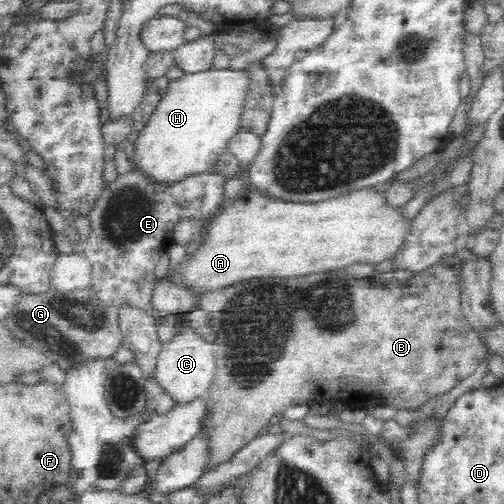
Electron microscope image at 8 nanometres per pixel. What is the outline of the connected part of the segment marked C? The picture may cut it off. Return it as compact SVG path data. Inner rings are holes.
M187 318L186 326L175 332L172 339L164 343L155 364L156 381L170 394L174 403L190 402L192 399L206 396L209 386L217 373L215 346L205 338L199 330L190 325Z

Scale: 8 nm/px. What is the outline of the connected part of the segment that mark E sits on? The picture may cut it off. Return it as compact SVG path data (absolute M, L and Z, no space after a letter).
M131 170L125 174L118 175L114 181L112 181L106 188L100 198L98 198L97 206L94 206L92 212L89 215L89 222L91 226L91 234L88 236L88 240L82 244L82 252L90 259L92 266L92 273L89 286L89 292L95 295L101 301L101 304L106 306L113 306L114 308L137 308L150 314L154 309L154 289L156 289L156 278L154 277L154 271L157 270L156 265L160 262L160 257L164 255L167 250L167 246L172 242L170 232L174 229L174 225L178 224L180 220L184 218L198 218L200 220L209 221L220 212L220 208L226 204L226 182L227 177L223 174L212 170L208 173L190 175L188 178L184 178L183 181L176 182L175 185L161 185L155 182L149 181L141 172L137 170Z

